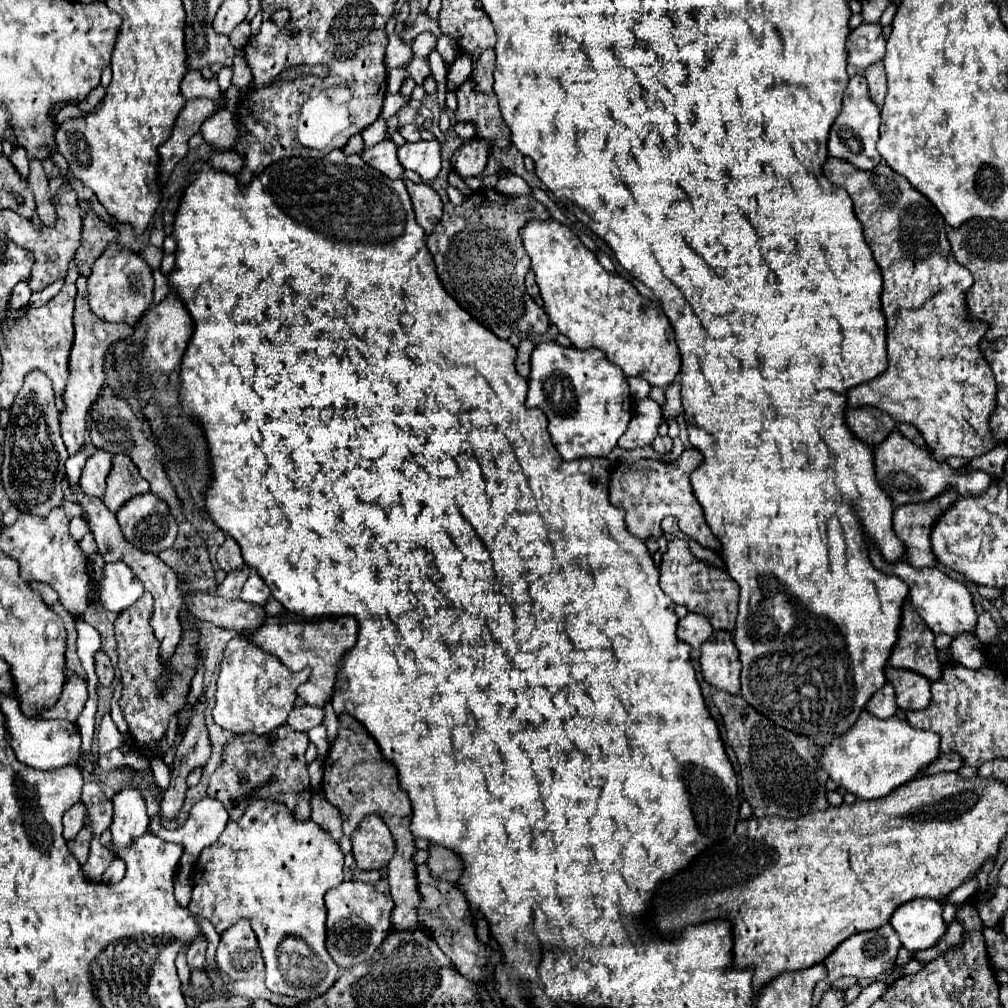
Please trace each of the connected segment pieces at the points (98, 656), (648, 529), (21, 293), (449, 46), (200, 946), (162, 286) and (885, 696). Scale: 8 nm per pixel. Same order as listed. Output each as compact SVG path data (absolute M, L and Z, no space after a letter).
M103 650L95 652L95 670L97 670L99 684L101 686L111 686L111 682L115 678L115 672L113 672L113 666L111 666L109 656Z
M691 448L691 450L685 450L673 462L647 458L647 460L639 460L637 464L619 464L619 466L615 466L613 472L611 472L611 478L609 478L609 498L615 506L625 508L627 530L643 542L647 542L649 538L659 540L663 536L661 520L665 516L677 516L679 528L689 540L695 540L701 546L705 546L713 552L719 552L721 542L709 530L709 526L703 518L703 508L695 500L691 484L689 484L689 474L697 466L701 466L701 462L703 462L703 454L695 448Z
M19 282L15 288L13 288L13 294L11 294L11 306L13 308L23 308L29 304L29 298L31 298L31 288L27 282Z
M445 34L437 40L437 52L443 56L445 64L453 64L455 58L457 58L455 44L453 44L453 40L449 40L449 36L445 36Z
M201 936L201 940L195 940L195 944L189 946L189 950L187 950L187 964L189 964L191 970L205 966L205 948L207 948L205 936Z
M153 270L153 278L155 278L155 290L153 290L153 302L159 304L167 294L169 294L169 286L167 286L167 276L161 274L161 270Z
M885 682L885 686L879 688L879 690L871 696L871 700L867 702L865 708L867 708L873 716L877 716L877 718L891 718L891 716L895 714L895 710L897 710L895 688L893 688L889 682Z

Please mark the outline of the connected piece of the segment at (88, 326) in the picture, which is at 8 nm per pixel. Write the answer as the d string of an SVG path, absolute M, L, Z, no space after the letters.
M79 276L77 278L77 298L75 298L75 314L73 314L73 324L75 324L75 342L73 342L73 352L69 360L69 386L65 388L65 410L61 412L61 436L65 440L65 446L69 448L69 456L73 456L85 442L85 420L91 410L91 404L95 402L97 394L101 392L105 384L105 374L103 374L103 356L105 350L115 344L117 340L123 340L125 336L133 334L133 328L127 324L113 324L113 322L103 322L97 316L93 316L89 302L87 302L87 278Z

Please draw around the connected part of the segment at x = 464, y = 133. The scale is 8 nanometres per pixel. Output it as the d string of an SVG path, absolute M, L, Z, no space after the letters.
M457 122L457 124L453 126L453 130L455 130L455 134L457 134L459 138L463 138L463 140L471 140L471 138L475 136L475 128L473 128L473 124L469 124L469 122Z

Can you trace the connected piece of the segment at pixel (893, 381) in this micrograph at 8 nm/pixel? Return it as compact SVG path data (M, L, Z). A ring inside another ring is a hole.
M829 156L823 166L823 174L833 184L849 192L855 216L863 224L865 240L883 274L881 306L887 320L889 366L875 380L847 390L849 406L875 406L881 412L893 416L897 424L907 422L917 426L927 446L931 446L933 458L939 462L951 456L965 460L983 456L995 446L995 440L989 432L989 412L993 412L997 404L995 380L979 350L979 342L985 336L985 324L971 322L965 316L965 292L971 288L973 276L953 260L945 236L943 216L917 188L913 188L901 174L893 172L893 168L889 168L885 162L873 170L861 170L841 158Z

